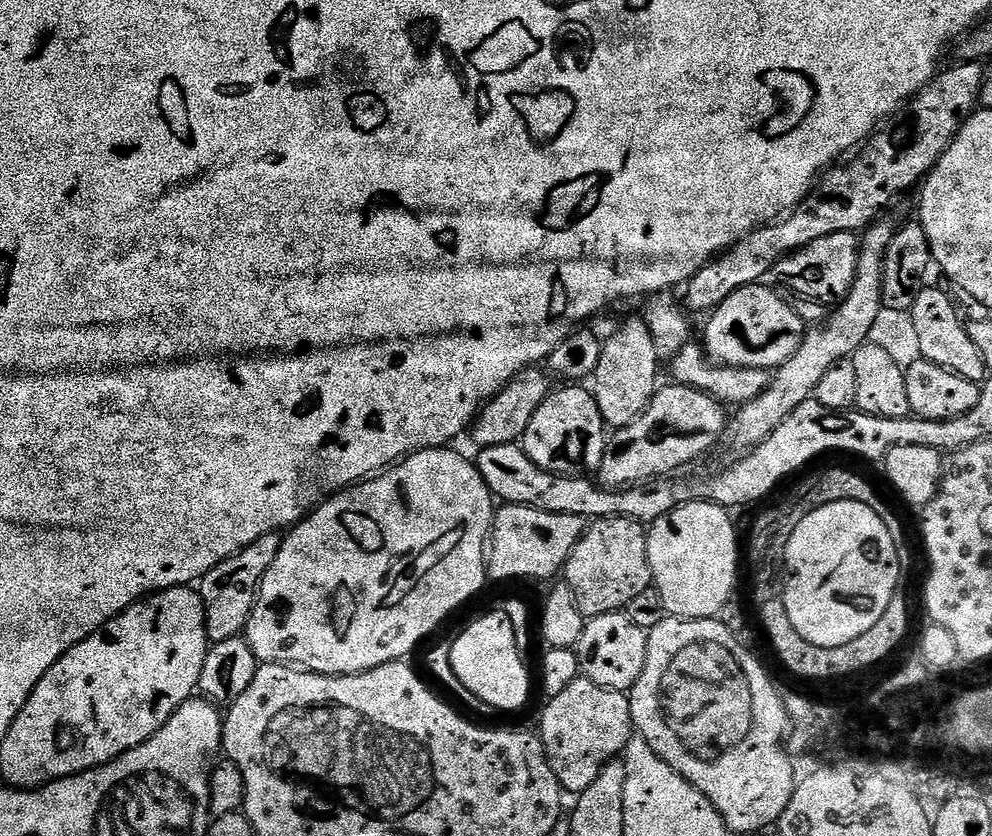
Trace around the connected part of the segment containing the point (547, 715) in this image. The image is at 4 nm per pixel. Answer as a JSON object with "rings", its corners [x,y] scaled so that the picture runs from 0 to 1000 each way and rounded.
{"rings":[[[586,811],[571,821],[567,830],[555,834],[551,841],[544,856],[542,879],[552,903],[552,915],[558,921],[570,949],[587,949],[616,909],[628,901],[633,886],[638,884],[633,833]]]}

